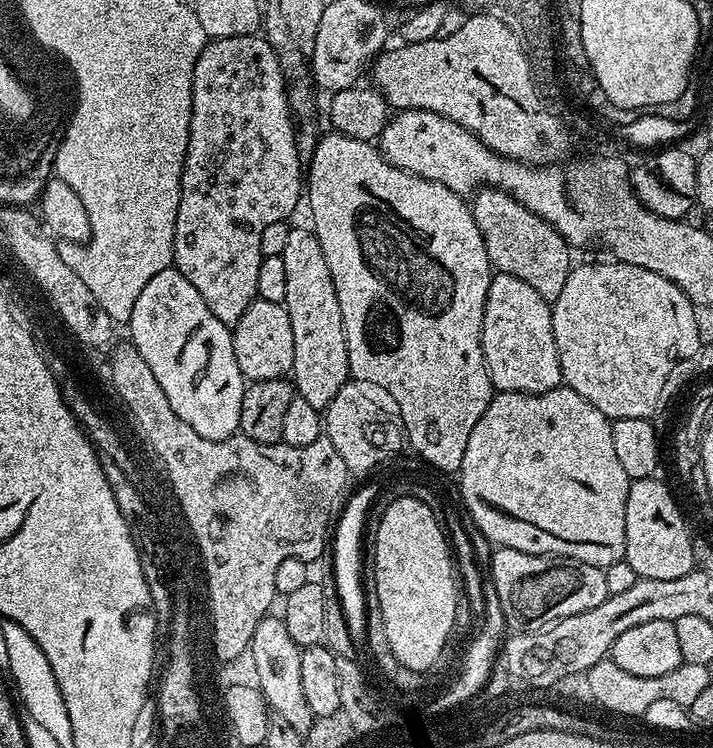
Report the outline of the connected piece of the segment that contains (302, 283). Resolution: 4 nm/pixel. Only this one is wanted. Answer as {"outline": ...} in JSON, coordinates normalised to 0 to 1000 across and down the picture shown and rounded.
{"outline":[[[405,303],[397,345],[401,350],[397,408],[407,420],[407,441],[412,441],[412,489],[407,507],[414,528],[429,532],[435,543],[453,548],[468,537],[468,527],[474,527],[491,507],[480,409],[474,409],[474,393],[468,393],[468,372],[463,372],[457,340],[452,340],[452,329],[436,303]]]}

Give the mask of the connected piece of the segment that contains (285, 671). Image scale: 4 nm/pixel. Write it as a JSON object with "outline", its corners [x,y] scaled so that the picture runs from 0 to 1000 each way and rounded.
{"outline":[[[391,822],[369,824],[353,849],[351,878],[353,893],[359,897],[358,913],[377,948],[386,956],[396,959],[412,976],[431,979],[440,961],[433,941],[429,939],[429,926],[424,924],[424,880],[422,865],[407,853],[397,828]]]}

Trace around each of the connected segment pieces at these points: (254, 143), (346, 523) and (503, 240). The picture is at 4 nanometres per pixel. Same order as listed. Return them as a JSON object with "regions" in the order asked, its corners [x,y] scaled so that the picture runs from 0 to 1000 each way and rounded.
{"regions":[[[[358,45],[351,48],[311,49],[293,52],[272,83],[269,100],[269,146],[266,147],[266,168],[264,170],[264,205],[258,207],[258,226],[252,239],[252,274],[244,302],[244,329],[241,330],[241,353],[283,393],[289,409],[300,418],[306,430],[330,436],[334,425],[345,417],[345,409],[360,400],[362,356],[365,354],[365,320],[367,307],[379,302],[379,297],[403,295],[404,287],[415,278],[415,271],[424,267],[424,221],[415,199],[415,178],[410,150],[404,144],[404,126],[398,111],[398,100],[393,92],[390,78],[379,61],[374,47]]],[[[522,647],[502,654],[499,659],[495,656],[487,664],[485,672],[475,686],[474,699],[468,706],[468,727],[471,722],[471,749],[468,747],[471,787],[474,789],[474,799],[480,810],[480,821],[485,826],[485,837],[491,841],[491,853],[501,864],[509,862],[516,854],[516,817],[511,803],[513,766],[505,761],[505,738],[508,739],[508,723],[516,693],[516,680],[520,679],[529,656],[529,648],[525,650]]],[[[679,249],[661,263],[662,290],[679,320],[682,340],[696,364],[715,366],[727,377],[738,377],[755,394],[777,402],[794,384],[794,372],[802,365],[805,346],[799,328],[755,286],[749,286],[732,270],[727,270],[717,257],[701,251]]]]}

